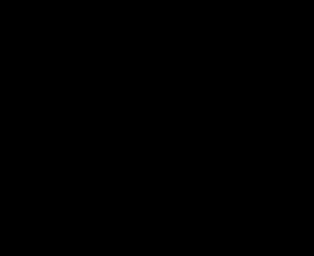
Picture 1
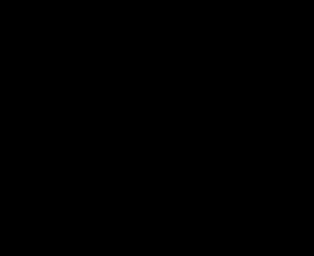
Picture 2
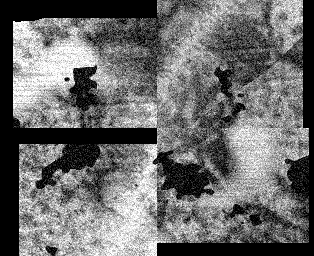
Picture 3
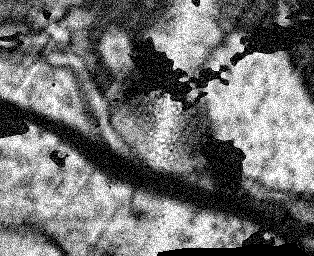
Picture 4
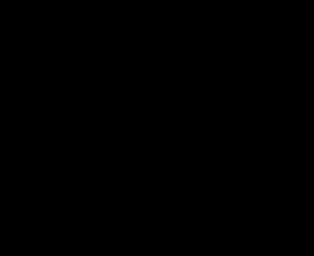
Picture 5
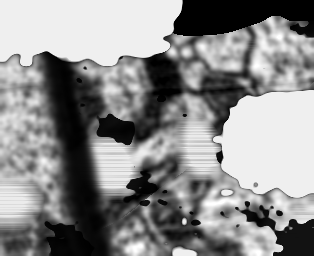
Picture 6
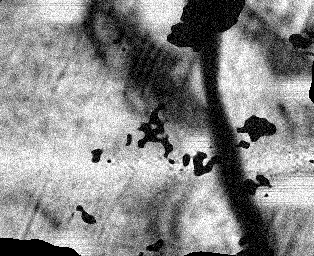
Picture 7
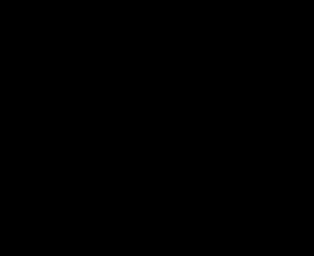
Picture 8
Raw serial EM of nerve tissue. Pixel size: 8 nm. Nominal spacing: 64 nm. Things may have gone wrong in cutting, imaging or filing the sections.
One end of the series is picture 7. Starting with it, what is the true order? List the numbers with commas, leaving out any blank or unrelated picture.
7, 4, 3, 6

